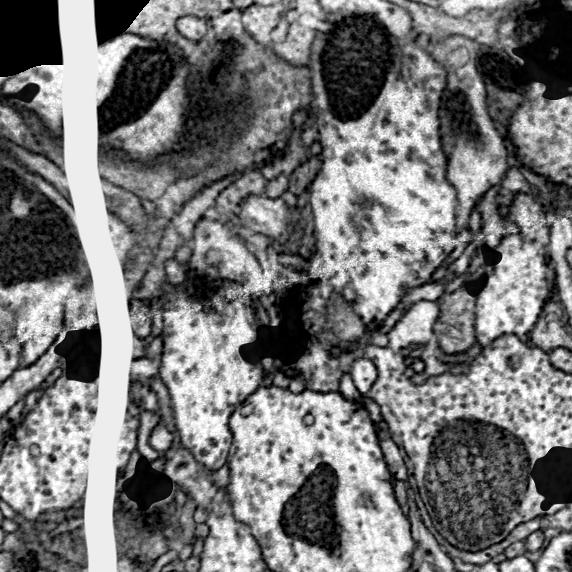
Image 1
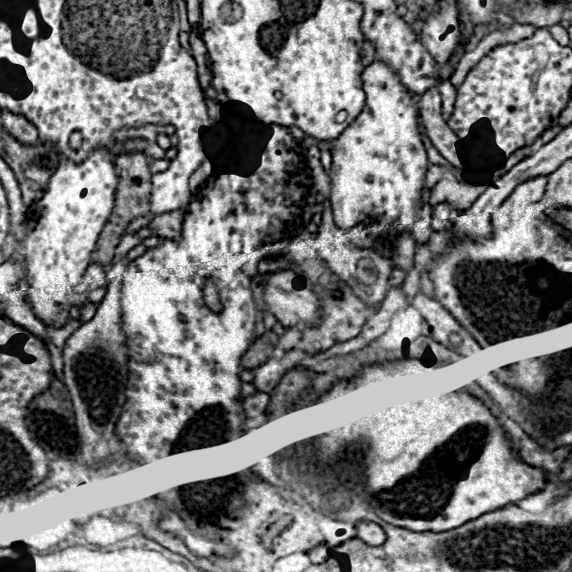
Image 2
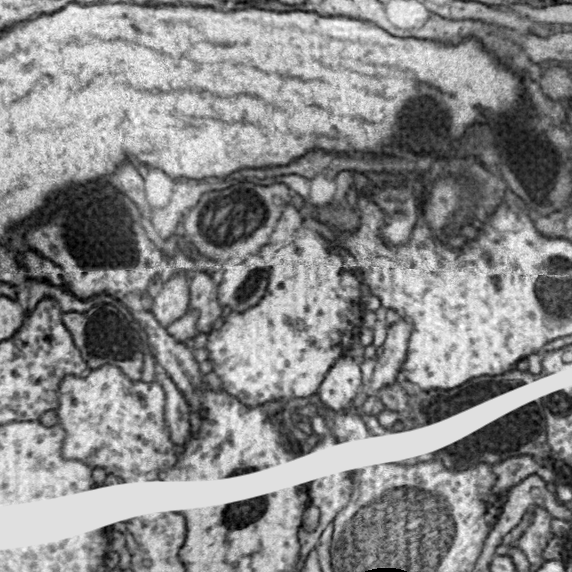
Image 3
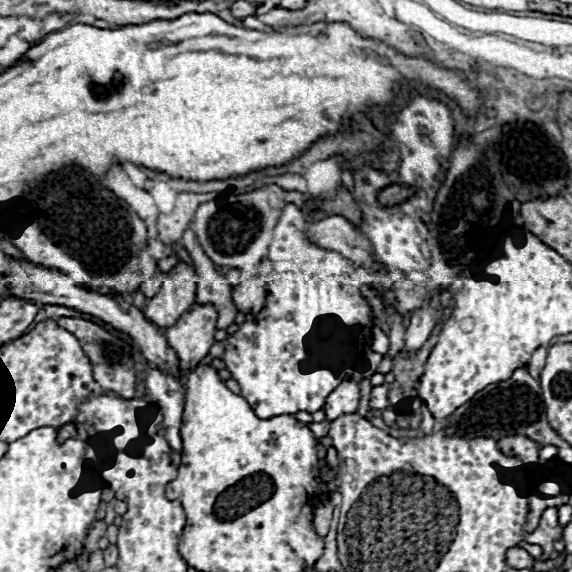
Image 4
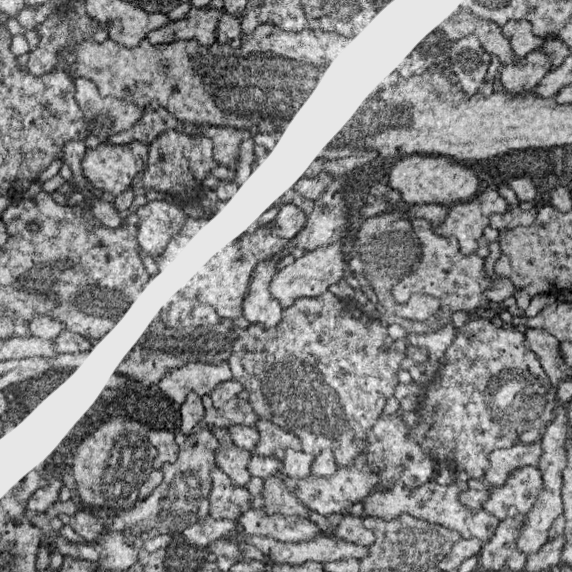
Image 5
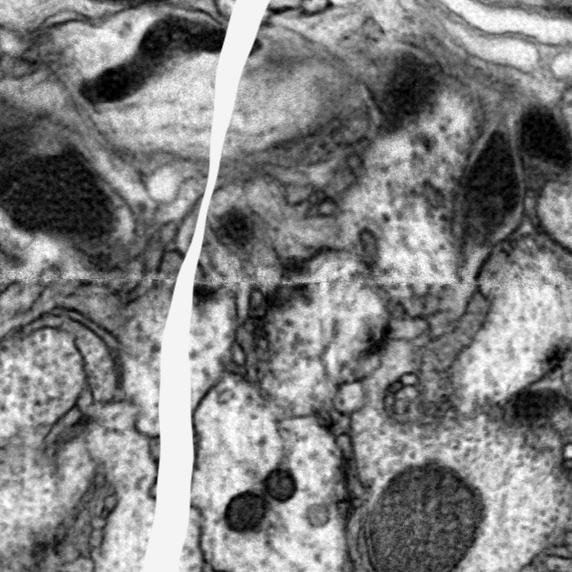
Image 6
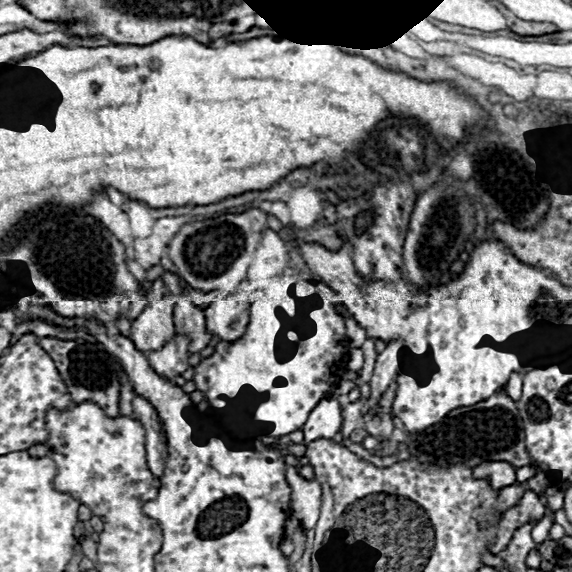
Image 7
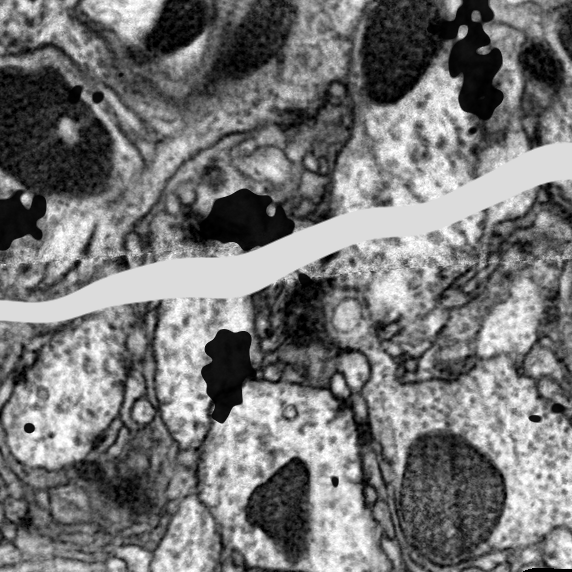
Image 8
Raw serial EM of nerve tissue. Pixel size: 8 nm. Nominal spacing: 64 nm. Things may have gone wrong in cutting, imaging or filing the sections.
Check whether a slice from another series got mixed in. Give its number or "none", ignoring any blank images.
5

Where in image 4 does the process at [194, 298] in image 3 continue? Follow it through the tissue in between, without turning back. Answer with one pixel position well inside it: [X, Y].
[213, 289]

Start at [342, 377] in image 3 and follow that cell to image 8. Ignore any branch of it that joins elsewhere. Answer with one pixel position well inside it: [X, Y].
[355, 366]

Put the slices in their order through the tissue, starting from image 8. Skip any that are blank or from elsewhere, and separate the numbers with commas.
8, 1, 2, 6, 4, 7, 3

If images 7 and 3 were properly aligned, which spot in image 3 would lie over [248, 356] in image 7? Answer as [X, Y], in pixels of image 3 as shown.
[264, 317]

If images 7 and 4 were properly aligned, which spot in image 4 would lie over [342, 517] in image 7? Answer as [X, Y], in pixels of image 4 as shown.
[363, 498]

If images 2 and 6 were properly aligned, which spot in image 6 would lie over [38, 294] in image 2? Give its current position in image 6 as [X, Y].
[549, 277]

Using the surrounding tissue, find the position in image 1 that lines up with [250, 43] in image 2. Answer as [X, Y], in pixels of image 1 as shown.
[343, 472]

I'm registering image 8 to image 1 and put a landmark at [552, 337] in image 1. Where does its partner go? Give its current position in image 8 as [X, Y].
[543, 370]

